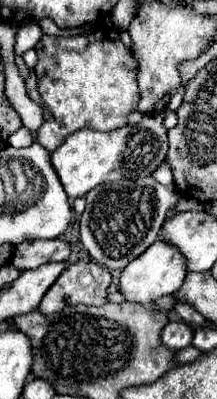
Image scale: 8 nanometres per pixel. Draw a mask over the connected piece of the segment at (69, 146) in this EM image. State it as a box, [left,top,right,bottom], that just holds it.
[50,114,168,198]

